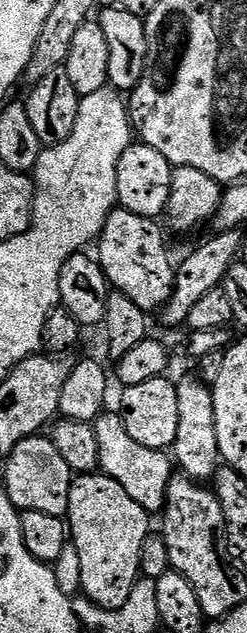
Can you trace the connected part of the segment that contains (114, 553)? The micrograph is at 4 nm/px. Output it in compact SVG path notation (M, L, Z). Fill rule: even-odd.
M92 473L72 478L71 492L69 493L69 509L65 516L69 524L69 543L76 547L78 560L81 561L82 594L87 594L91 603L99 606L100 612L119 611L129 601L136 583L141 578L139 562L141 561L141 545L145 545L147 536L152 530L149 513L117 485L108 475Z

